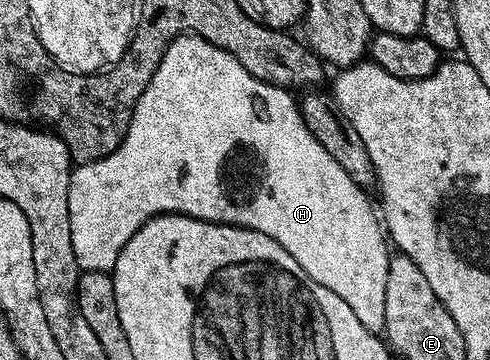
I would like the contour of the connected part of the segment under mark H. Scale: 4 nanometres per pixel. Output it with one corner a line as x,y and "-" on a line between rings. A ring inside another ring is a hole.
181,35
163,53
163,61
159,61
159,69
151,77
147,89
139,97
139,101
133,110
133,116
129,122
127,133
119,145
107,157
103,157
94,163
82,163
74,166
69,172
69,181
72,187
71,214
73,216
73,248
75,249
75,261
77,264
88,267
92,271
112,272
113,263
119,257
123,245
135,237
135,233
145,224
148,219
153,219
157,215
186,215
202,219
208,223
226,223
232,227
246,227
255,229
271,241
279,241
299,265
303,265
303,273
311,277
311,281
319,281
331,293
337,297
343,297
347,305
355,312
355,317
367,325
367,329
381,333
385,330
385,318
387,317
387,269
391,258
391,247
384,238
377,239
383,233
383,223
379,218
378,208
368,199
366,188
360,187
351,177
347,177
346,171
335,162
335,157
327,153
322,145
308,131
301,116
301,108
298,100
292,99
290,92
283,87
272,87
269,83
259,81
239,65
239,61
231,53
211,45
198,35

